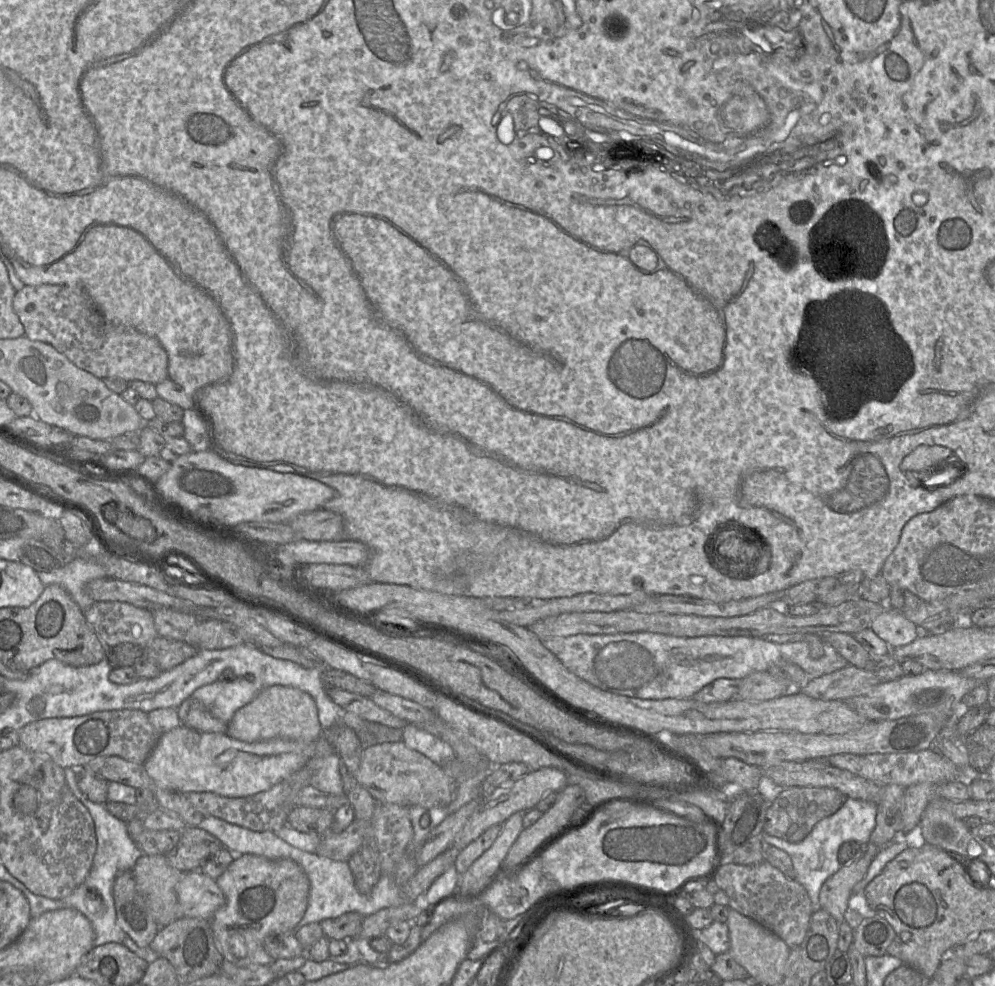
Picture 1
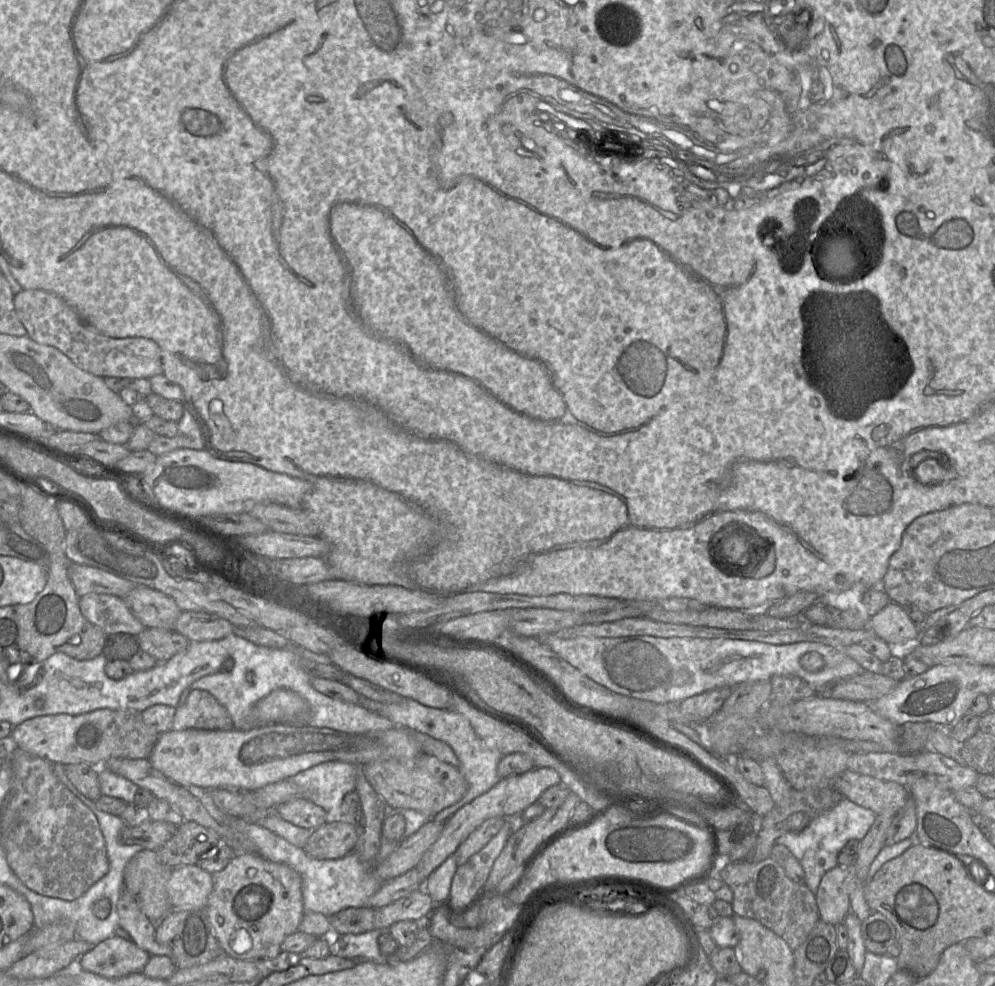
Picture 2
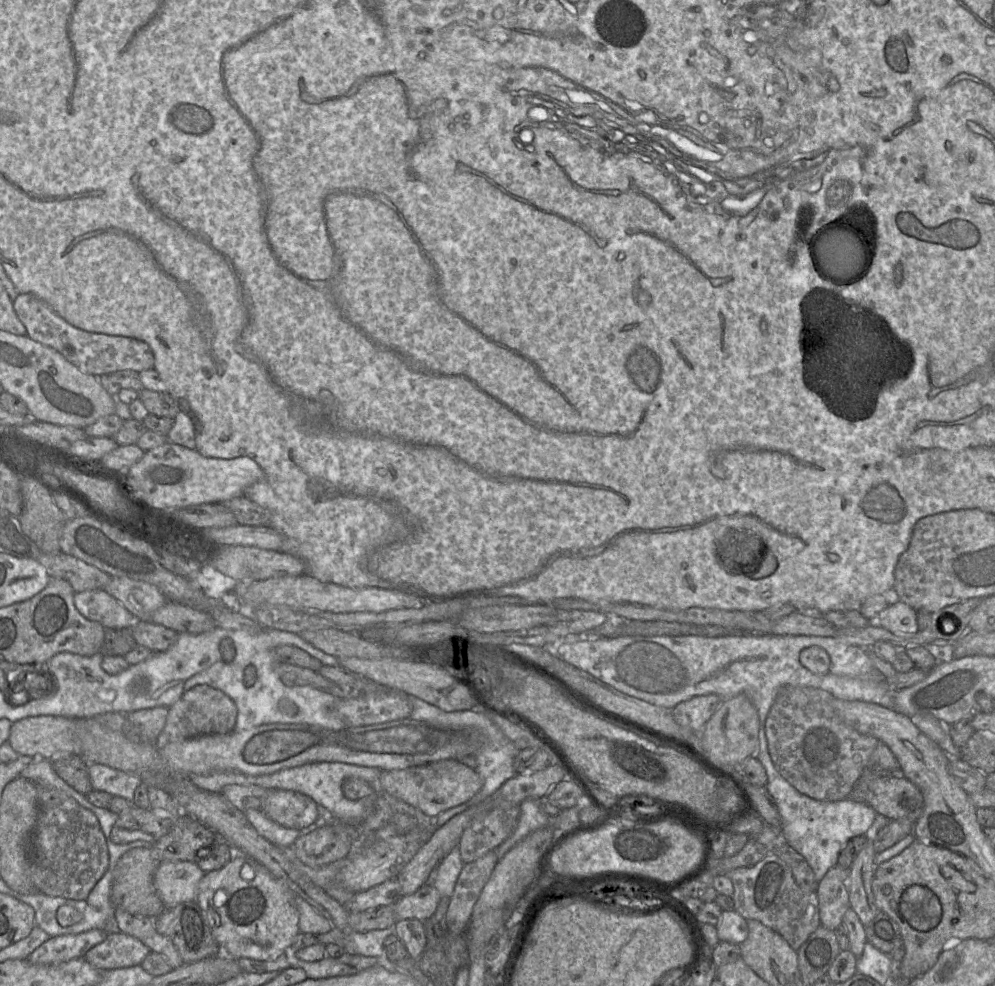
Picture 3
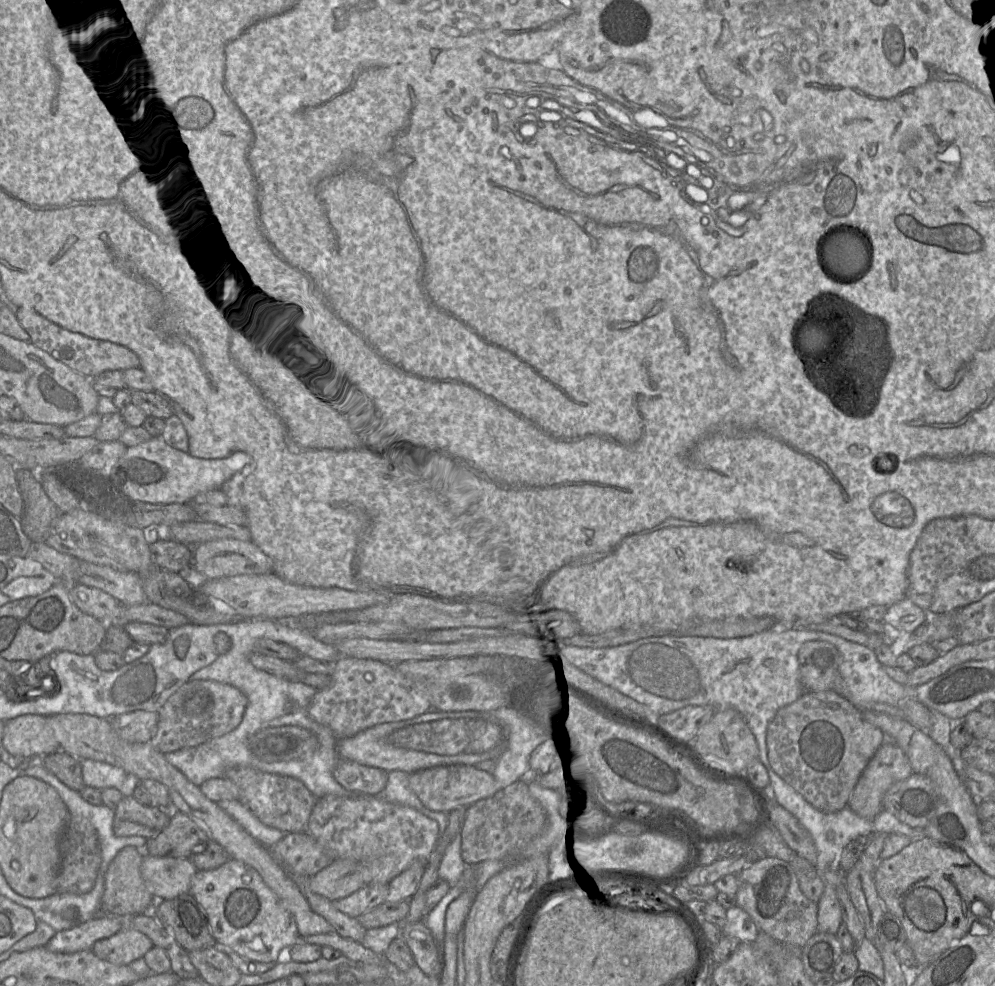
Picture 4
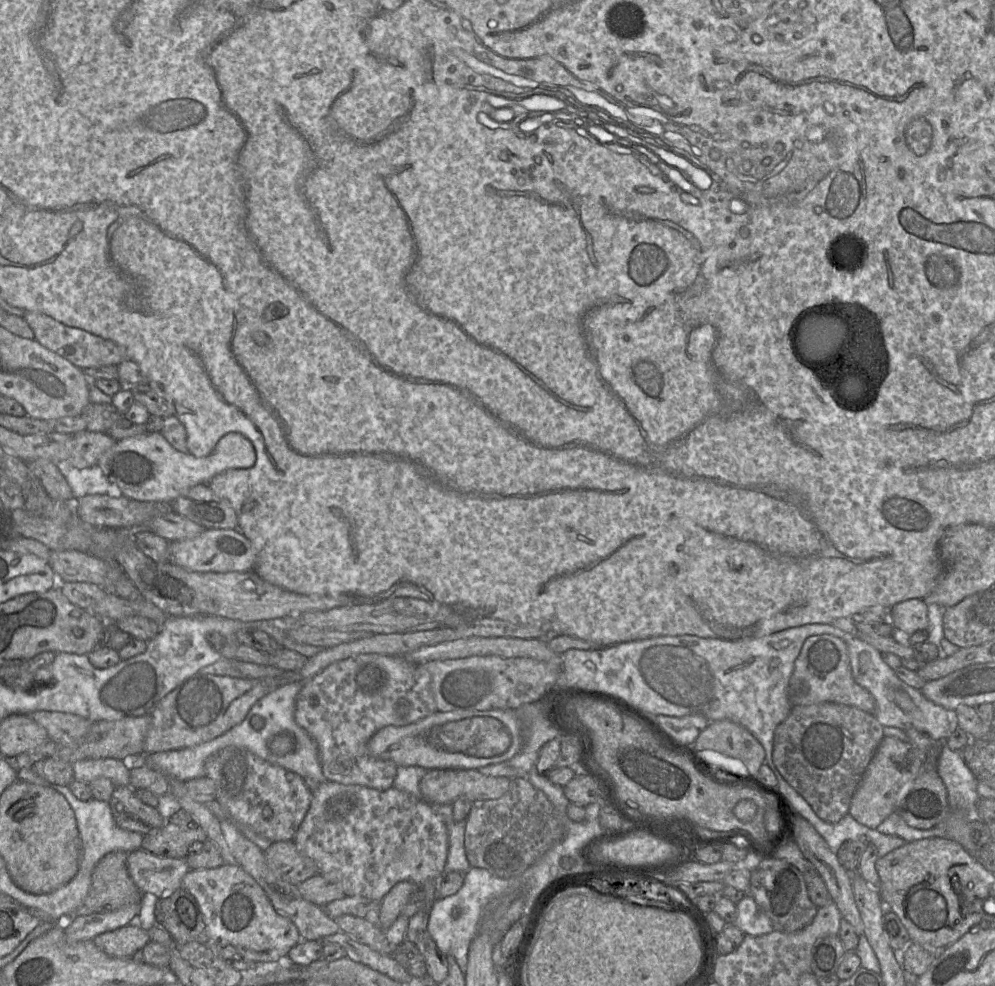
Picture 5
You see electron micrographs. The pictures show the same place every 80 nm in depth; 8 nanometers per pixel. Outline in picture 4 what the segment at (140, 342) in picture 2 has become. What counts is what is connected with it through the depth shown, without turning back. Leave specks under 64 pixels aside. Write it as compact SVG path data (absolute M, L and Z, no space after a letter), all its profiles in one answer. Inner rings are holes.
M20 307L15 315L29 333L32 343L89 378L95 378L107 370L127 370L141 366L139 356L126 346L65 329L38 314L34 309Z

